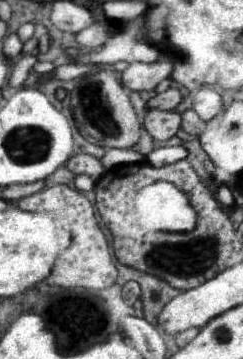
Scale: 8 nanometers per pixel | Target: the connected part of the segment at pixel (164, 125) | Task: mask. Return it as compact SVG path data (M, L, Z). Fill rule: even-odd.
M151 108L145 114L145 130L147 132L165 132L165 140L169 136L175 136L175 132L179 130L181 124L181 116L175 112L163 112L157 108Z

